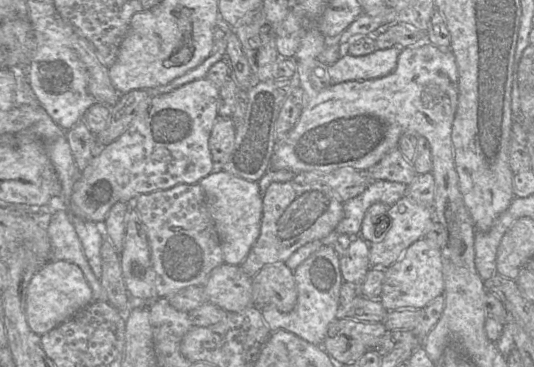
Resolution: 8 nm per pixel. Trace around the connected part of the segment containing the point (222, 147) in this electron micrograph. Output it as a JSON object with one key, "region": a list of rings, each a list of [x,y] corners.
{"region":[[[218,116],[209,138],[212,160],[217,166],[226,163],[234,149],[235,126],[232,118]]]}

